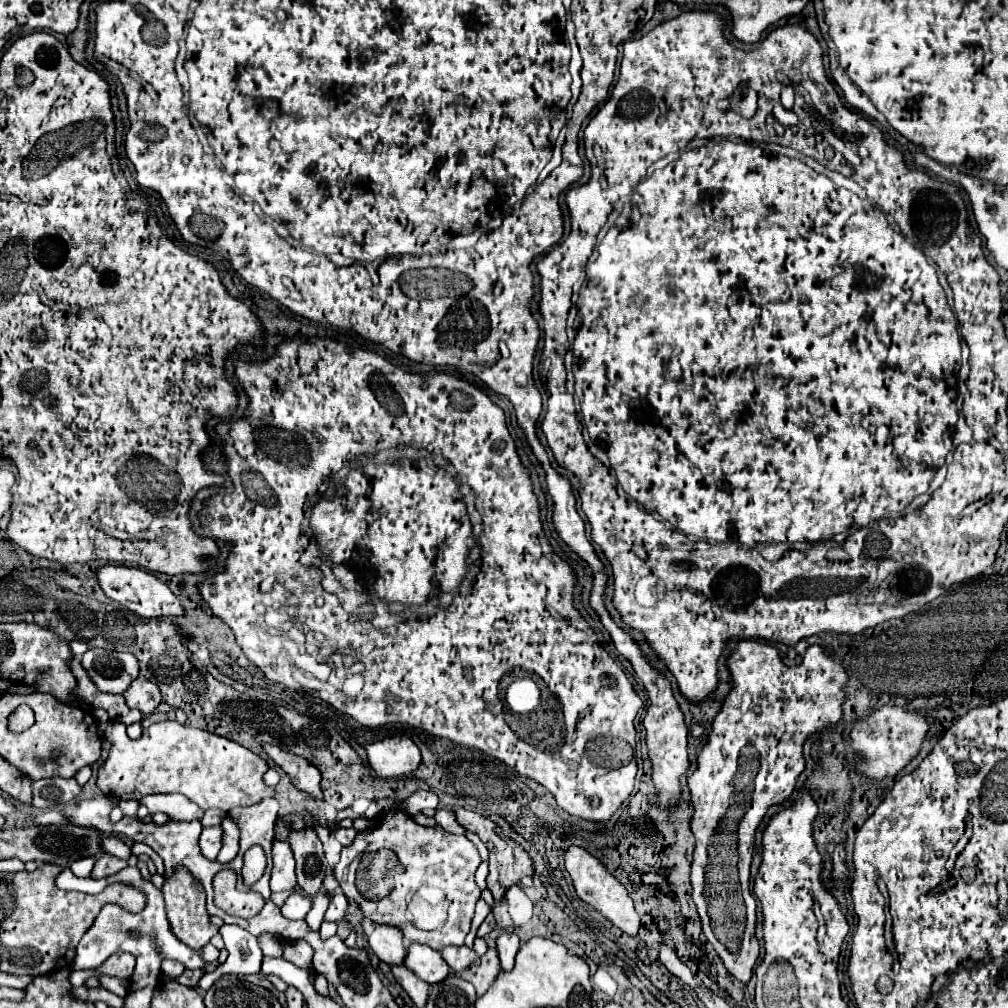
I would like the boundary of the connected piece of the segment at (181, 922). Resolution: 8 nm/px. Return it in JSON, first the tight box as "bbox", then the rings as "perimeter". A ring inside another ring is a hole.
{"bbox":[162,865,218,951],"perimeter":[[[178,865],[178,867],[174,867],[174,873],[164,879],[162,893],[164,893],[166,917],[168,917],[172,933],[182,943],[186,943],[190,949],[200,951],[218,933],[218,927],[210,921],[210,915],[206,911],[206,893],[204,893],[204,887],[200,885],[198,879],[194,879],[194,875],[186,867]]]}

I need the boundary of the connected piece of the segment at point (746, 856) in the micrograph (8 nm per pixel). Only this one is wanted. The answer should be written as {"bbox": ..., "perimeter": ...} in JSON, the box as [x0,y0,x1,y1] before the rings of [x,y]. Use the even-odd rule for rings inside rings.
{"bbox":[688,641,848,983],"perimeter":[[[740,641],[734,655],[728,659],[728,667],[732,671],[734,687],[712,723],[708,743],[698,757],[698,769],[688,775],[688,787],[694,803],[690,825],[696,837],[690,881],[692,899],[696,903],[706,939],[714,945],[730,975],[740,983],[748,983],[760,955],[760,943],[756,939],[756,901],[750,893],[750,865],[756,829],[772,805],[784,803],[792,795],[796,779],[806,767],[802,753],[806,739],[814,733],[822,733],[824,729],[834,729],[840,721],[842,703],[846,697],[842,689],[848,675],[842,663],[836,657],[826,655],[820,645],[810,645],[798,667],[788,667],[782,659],[778,659],[778,651],[774,647],[766,643]]]}

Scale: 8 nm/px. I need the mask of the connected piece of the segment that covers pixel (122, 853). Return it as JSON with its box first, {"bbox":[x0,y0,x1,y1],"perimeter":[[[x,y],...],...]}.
{"bbox":[102,835,130,859],"perimeter":[[[114,835],[102,837],[102,851],[108,853],[108,855],[116,855],[118,859],[128,859],[130,857],[130,847]]]}

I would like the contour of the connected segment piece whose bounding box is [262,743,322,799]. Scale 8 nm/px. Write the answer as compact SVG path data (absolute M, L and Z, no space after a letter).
M262 743L262 749L268 753L268 757L290 777L290 781L300 789L306 791L310 795L314 795L316 799L322 799L322 791L320 791L320 771L304 757L298 757L294 753L288 753L284 749L280 749L278 745L270 745L270 743Z

